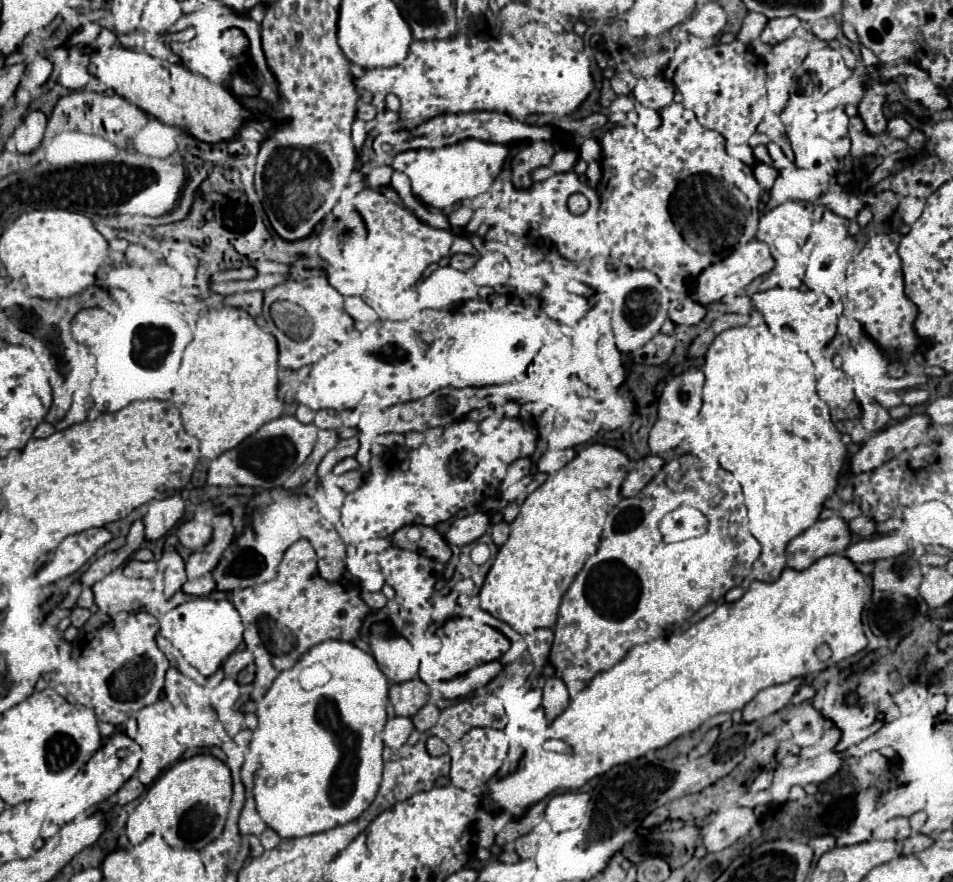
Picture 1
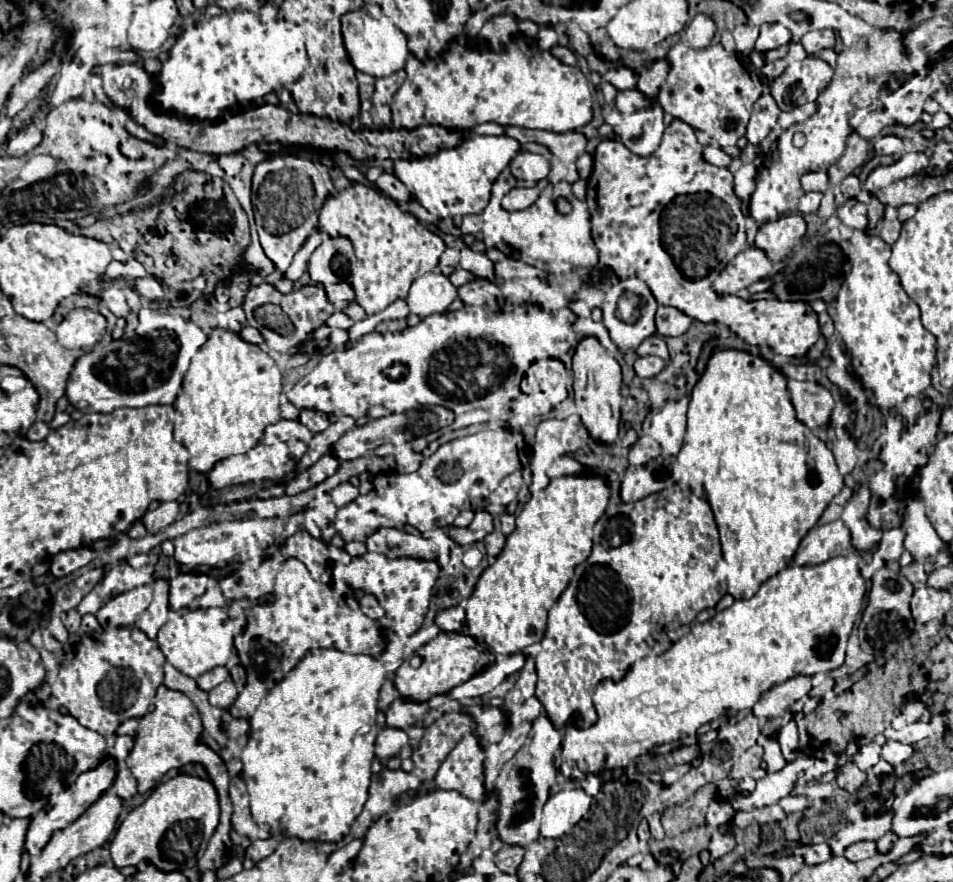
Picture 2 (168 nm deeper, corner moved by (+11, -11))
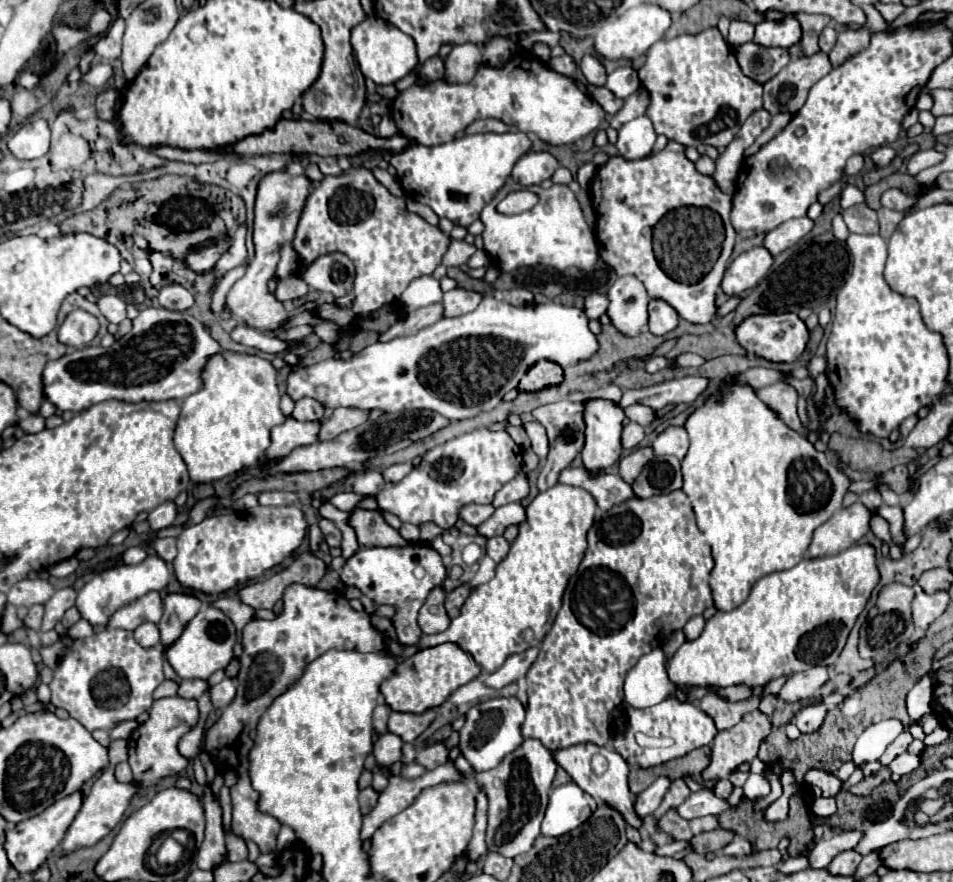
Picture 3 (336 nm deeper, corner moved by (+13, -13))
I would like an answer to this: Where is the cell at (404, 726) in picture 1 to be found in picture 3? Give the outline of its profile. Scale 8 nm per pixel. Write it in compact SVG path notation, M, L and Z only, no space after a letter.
M391 732L379 736L379 740L373 746L373 754L381 766L391 766L393 762L401 760L401 746L403 740Z

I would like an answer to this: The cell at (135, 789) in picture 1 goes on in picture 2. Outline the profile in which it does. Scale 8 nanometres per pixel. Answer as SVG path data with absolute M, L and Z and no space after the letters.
M119 764L117 766L117 778L113 780L113 786L111 786L111 794L117 796L121 802L125 802L131 796L135 796L135 792L137 792L135 778L131 776L131 772L123 764Z

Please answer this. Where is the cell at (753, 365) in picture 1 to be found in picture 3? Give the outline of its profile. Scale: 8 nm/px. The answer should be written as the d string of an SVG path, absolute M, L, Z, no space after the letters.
M725 384L723 392L721 394L715 394L711 396L701 408L697 408L687 424L685 424L685 430L689 434L689 440L691 440L691 446L689 446L689 452L685 456L685 460L681 462L683 466L683 492L689 496L691 500L691 506L693 506L693 512L697 516L697 526L699 530L703 532L703 536L707 538L707 544L711 546L711 554L713 554L713 560L715 560L715 566L711 570L711 576L709 576L709 586L711 586L711 594L713 594L713 602L715 602L715 608L719 612L727 612L727 610L733 610L737 608L739 604L743 604L753 588L753 584L771 574L771 572L779 572L779 570L789 570L793 568L795 564L799 564L805 556L807 556L807 548L811 544L811 538L813 538L813 530L821 524L825 524L833 514L835 510L841 510L841 502L843 502L843 496L851 484L851 480L841 474L841 470L837 470L835 466L831 466L831 462L827 460L827 456L823 452L817 452L813 448L813 444L803 438L799 432L787 428L777 416L775 412L771 412L757 396L755 396L755 390L751 386L735 386L735 384Z

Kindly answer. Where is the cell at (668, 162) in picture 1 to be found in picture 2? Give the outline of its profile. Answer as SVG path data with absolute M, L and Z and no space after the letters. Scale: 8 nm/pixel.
M673 120L663 132L663 140L659 148L647 158L633 154L619 140L609 140L609 138L601 140L593 152L591 178L585 182L589 182L587 204L591 214L591 234L599 250L599 262L603 266L613 268L619 278L627 278L627 276L641 278L649 286L653 298L657 298L657 304L677 308L685 312L689 318L703 324L721 322L735 336L739 336L751 346L767 346L787 358L801 356L813 350L813 346L819 340L819 328L813 322L813 314L803 302L781 302L775 298L749 302L737 296L719 298L719 294L711 286L711 282L717 276L717 270L713 272L707 270L705 274L697 274L697 270L691 270L689 276L685 274L685 270L679 270L679 268L669 270L669 266L677 266L677 264L673 262L673 258L669 258L669 250L661 242L661 218L665 218L665 210L669 210L669 206L673 206L677 198L689 198L689 206L701 206L701 210L705 210L705 254L709 254L709 258L725 258L725 262L729 262L729 258L733 256L733 250L737 252L737 250L743 250L743 246L747 246L745 214L741 208L741 200L733 192L733 174L727 168L715 168L707 164L701 158L701 146L695 140L695 130L693 128L689 130L685 122Z

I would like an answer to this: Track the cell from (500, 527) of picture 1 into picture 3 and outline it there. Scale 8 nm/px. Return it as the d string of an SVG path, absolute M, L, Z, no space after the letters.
M503 536L489 538L487 542L487 556L491 556L495 562L501 562L509 552L509 542Z

